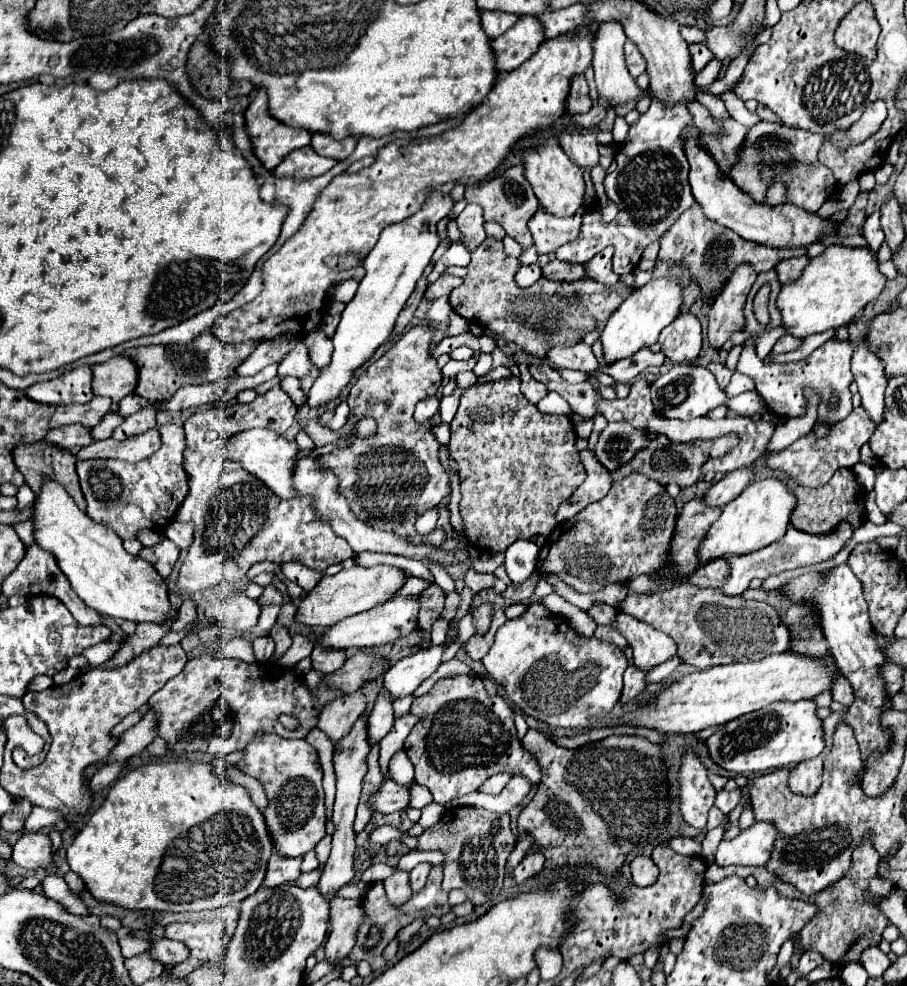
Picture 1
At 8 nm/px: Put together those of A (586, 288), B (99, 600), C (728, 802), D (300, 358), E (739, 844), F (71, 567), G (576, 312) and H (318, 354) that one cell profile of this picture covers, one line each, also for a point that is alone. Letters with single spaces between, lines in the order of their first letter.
A G
B F
C
D
E
H

